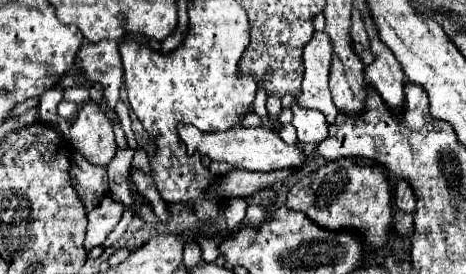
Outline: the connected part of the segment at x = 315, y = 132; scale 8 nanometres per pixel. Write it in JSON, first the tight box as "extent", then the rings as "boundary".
{"extent":[292,105,328,145],"boundary":[[[292,105],[294,111],[294,119],[292,125],[298,131],[298,141],[300,143],[312,143],[318,145],[320,141],[324,141],[328,137],[328,123],[326,117],[316,111],[316,109],[306,109],[300,105]]]}

